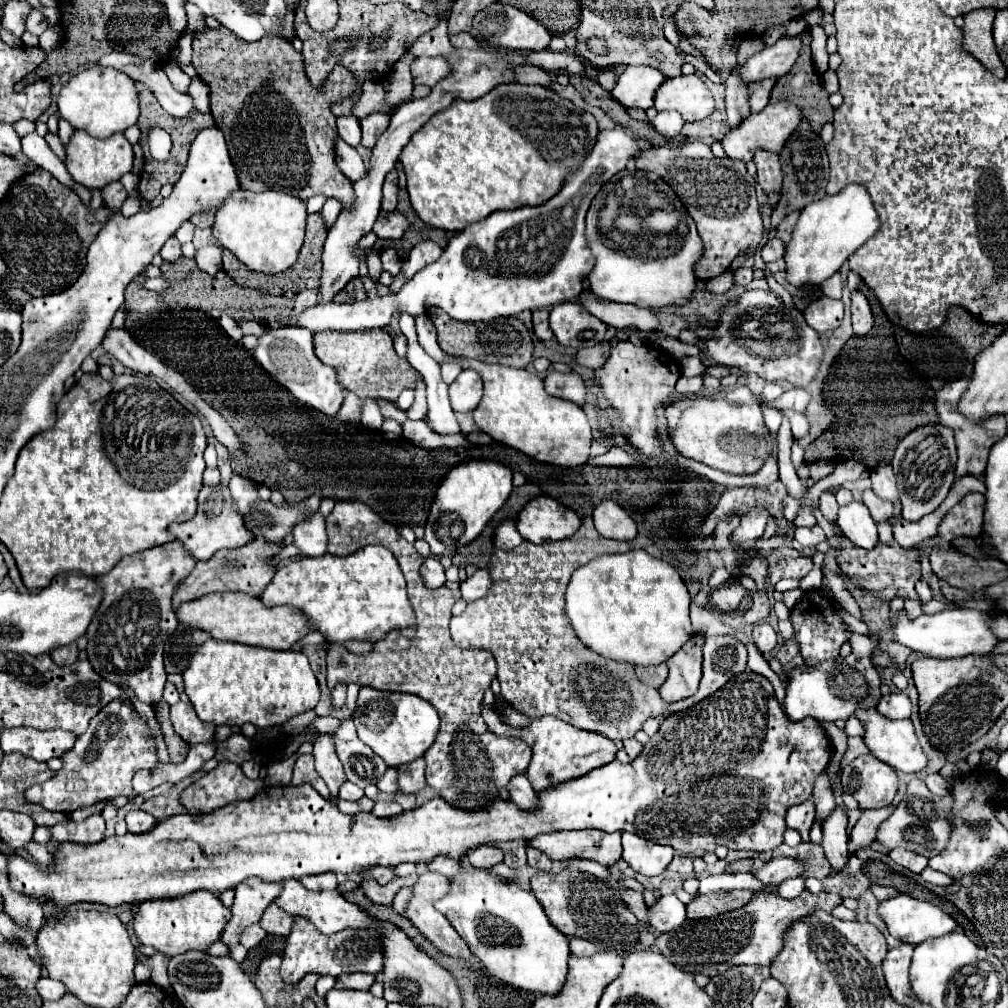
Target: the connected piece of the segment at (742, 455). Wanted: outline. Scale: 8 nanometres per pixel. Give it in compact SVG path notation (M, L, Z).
M739 386L717 396L683 398L665 408L667 436L675 450L711 468L731 474L755 474L769 454L775 452L775 444L765 428L761 406L751 396L747 386Z

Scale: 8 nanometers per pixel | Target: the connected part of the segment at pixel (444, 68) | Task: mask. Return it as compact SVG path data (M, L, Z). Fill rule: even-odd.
M441 56L435 58L415 58L411 64L411 76L413 84L437 84L441 78L445 78L451 72L447 60L441 60Z

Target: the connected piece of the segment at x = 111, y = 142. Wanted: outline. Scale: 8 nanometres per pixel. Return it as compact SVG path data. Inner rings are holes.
M75 130L73 136L71 136L71 140L65 146L65 152L67 152L67 158L65 158L67 170L71 172L71 176L79 184L83 184L89 190L95 190L95 188L101 190L109 182L115 182L123 174L131 172L131 166L133 166L133 150L131 150L131 144L127 142L127 138L121 132L119 134L113 134L109 138L99 140L99 138L89 136L83 130Z

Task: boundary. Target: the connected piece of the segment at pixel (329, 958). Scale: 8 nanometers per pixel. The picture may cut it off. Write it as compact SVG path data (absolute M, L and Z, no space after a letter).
M293 918L293 928L289 936L285 938L285 950L283 950L283 962L281 962L281 978L287 984L297 984L305 974L317 972L317 974L329 974L333 978L341 974L351 972L369 972L379 974L383 968L383 954L379 936L373 930L343 930L337 934L321 934L309 920Z

